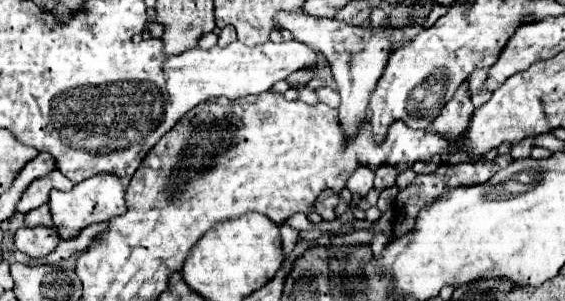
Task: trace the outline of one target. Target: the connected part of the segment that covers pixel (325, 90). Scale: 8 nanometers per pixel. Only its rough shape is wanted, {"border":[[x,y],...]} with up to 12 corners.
{"border":[[321,86],[315,90],[319,102],[331,108],[339,106],[339,96],[333,88]]}

